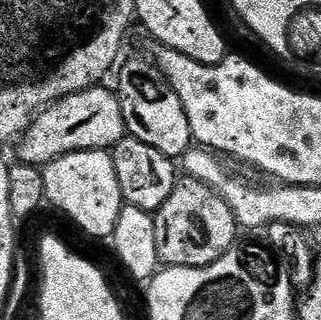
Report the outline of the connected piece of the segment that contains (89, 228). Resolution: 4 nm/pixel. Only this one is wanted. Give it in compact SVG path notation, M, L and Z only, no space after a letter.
M105 150L73 152L48 162L43 170L46 201L52 202L65 217L72 218L91 238L110 239L125 205L119 170L111 156Z

